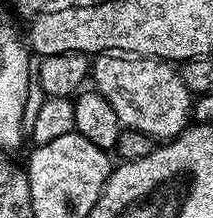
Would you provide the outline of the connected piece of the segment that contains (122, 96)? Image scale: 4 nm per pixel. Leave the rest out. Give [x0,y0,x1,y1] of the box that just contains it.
[89,52,193,140]

